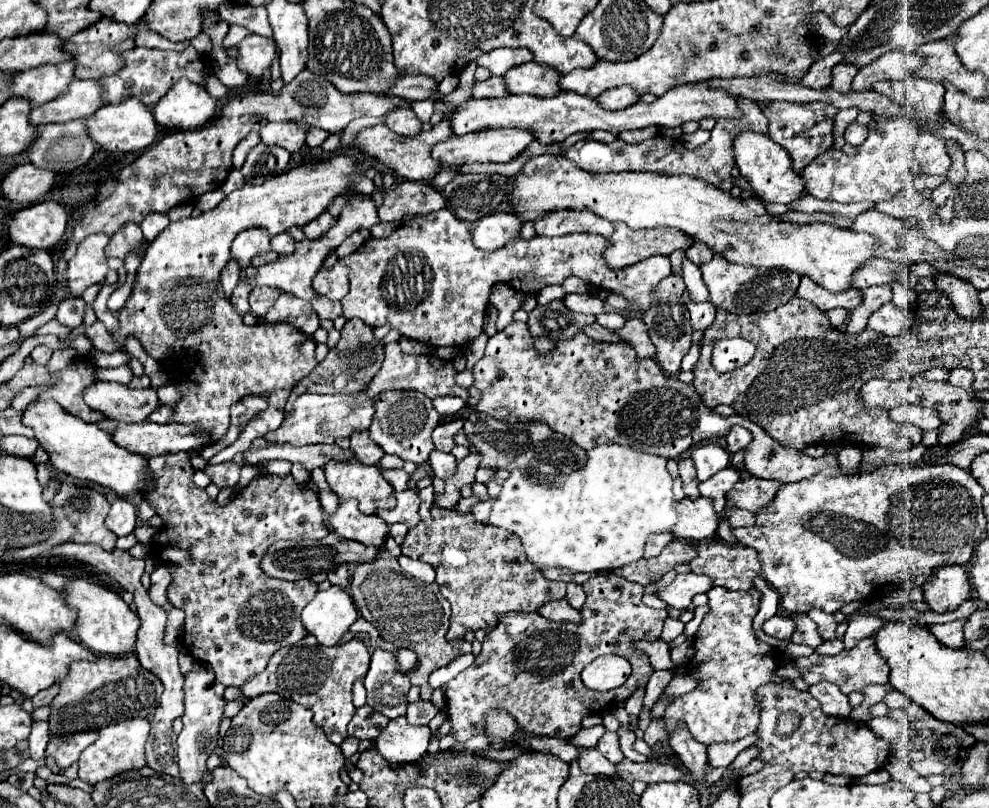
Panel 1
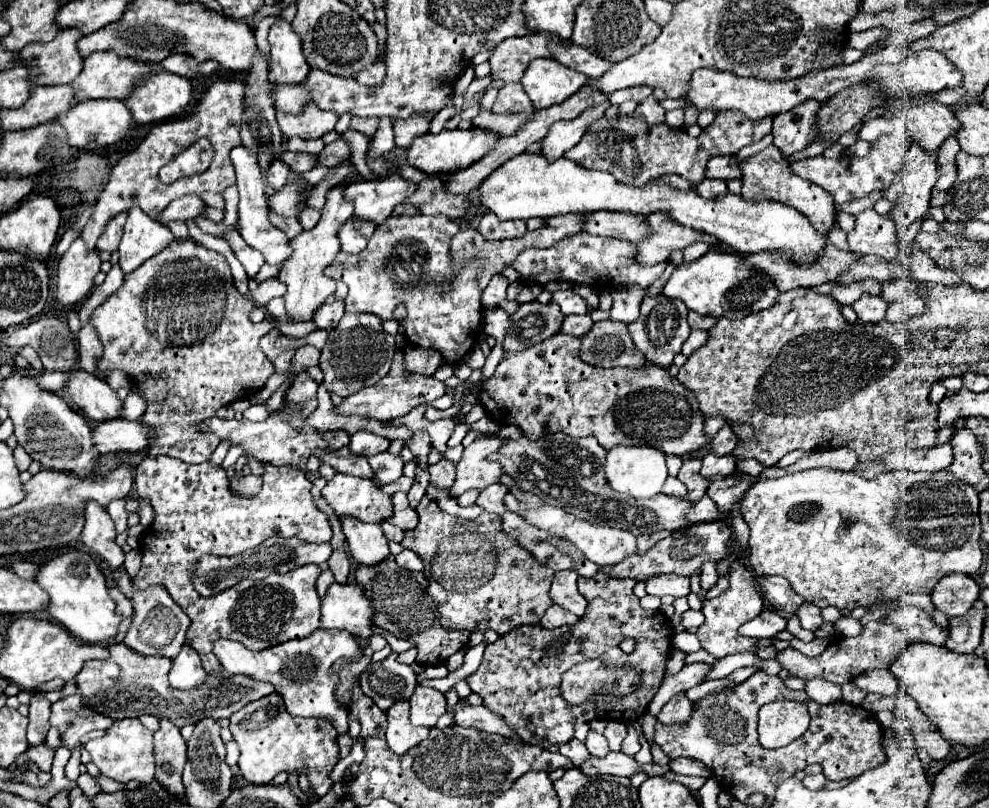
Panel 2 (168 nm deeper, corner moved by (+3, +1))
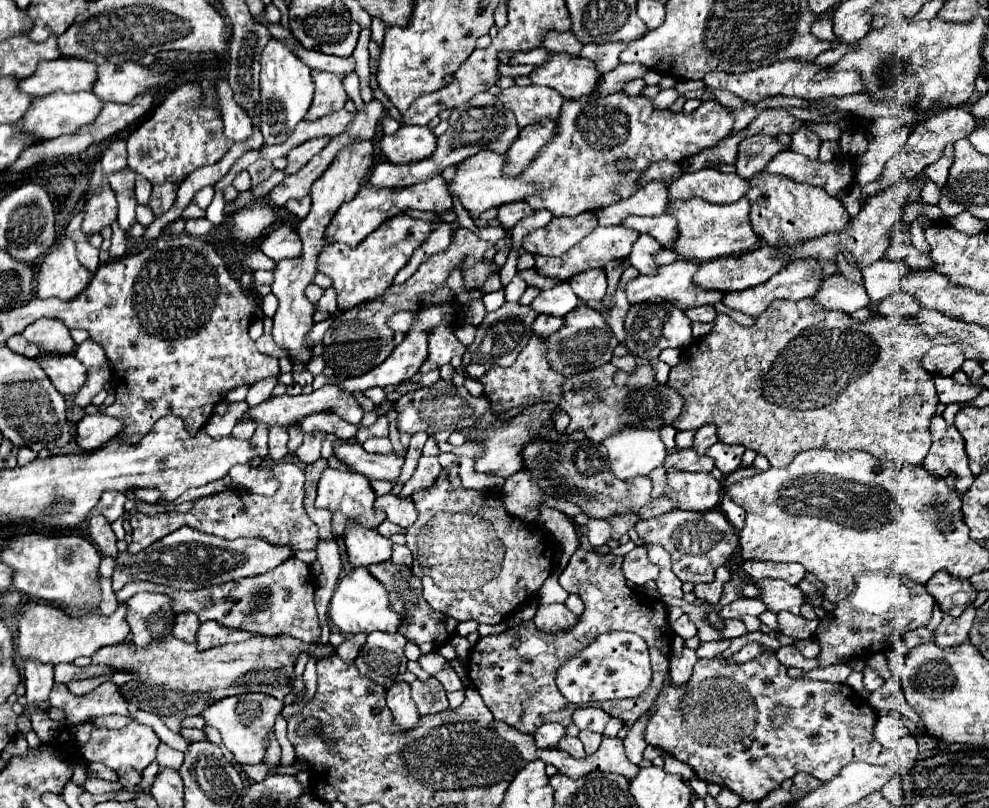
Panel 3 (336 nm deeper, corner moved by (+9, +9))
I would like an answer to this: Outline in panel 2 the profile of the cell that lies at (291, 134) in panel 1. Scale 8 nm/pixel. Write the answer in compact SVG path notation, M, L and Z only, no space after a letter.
M315 105L305 107L301 115L277 115L277 123L285 139L301 137L305 141L319 139L323 133L331 131L337 123L337 115L331 111L319 111Z

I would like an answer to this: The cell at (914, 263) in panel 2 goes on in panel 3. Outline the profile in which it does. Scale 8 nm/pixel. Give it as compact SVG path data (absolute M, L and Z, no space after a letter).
M899 223L899 227L895 229L895 233L891 233L891 247L885 251L883 259L891 259L891 261L905 261L913 271L915 269L931 269L931 259L929 255L919 253L913 245L911 245L911 235L907 225Z

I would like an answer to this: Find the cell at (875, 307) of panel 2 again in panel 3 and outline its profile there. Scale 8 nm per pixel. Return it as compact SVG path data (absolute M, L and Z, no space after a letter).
M833 275L825 277L821 281L821 287L817 293L811 297L821 309L827 311L843 311L843 313L855 313L857 309L863 309L869 305L867 291L863 285L851 283L843 275Z

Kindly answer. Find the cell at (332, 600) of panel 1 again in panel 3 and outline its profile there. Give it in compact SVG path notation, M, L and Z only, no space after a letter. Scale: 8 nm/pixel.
M363 567L353 569L349 575L345 575L337 589L335 595L329 603L329 619L341 629L345 635L357 635L357 633L373 633L373 631L387 631L395 633L399 625L405 621L403 615L395 613L389 603L389 593L387 589Z

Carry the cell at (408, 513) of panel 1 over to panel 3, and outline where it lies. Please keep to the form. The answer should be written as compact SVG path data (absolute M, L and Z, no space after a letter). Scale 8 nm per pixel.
M389 493L375 499L375 509L381 509L387 513L387 519L403 529L411 527L417 519L417 511L411 499L399 499L397 495Z

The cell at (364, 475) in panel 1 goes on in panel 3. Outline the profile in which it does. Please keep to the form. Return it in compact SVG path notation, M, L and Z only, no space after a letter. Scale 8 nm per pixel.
M325 469L317 487L317 501L315 507L323 507L329 509L333 515L333 535L335 537L343 537L345 535L345 527L349 523L359 523L363 527L369 529L377 529L383 521L385 515L383 511L373 511L373 501L375 501L375 493L369 487L369 479L365 479L359 473L351 473L351 471L339 471L339 469Z

